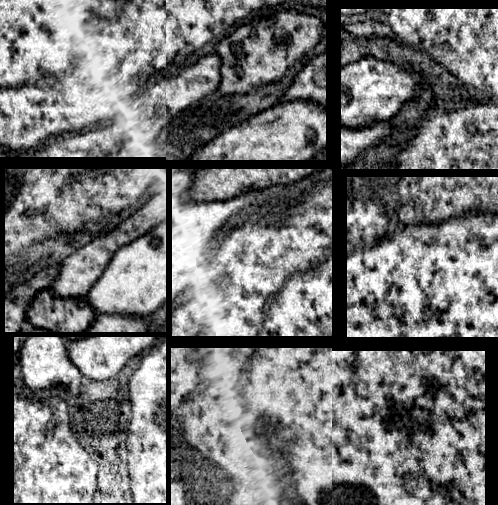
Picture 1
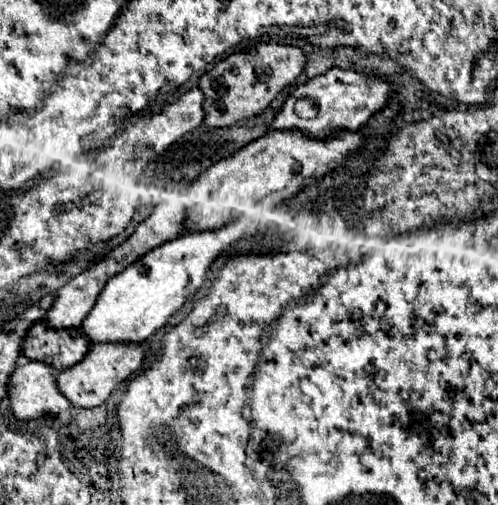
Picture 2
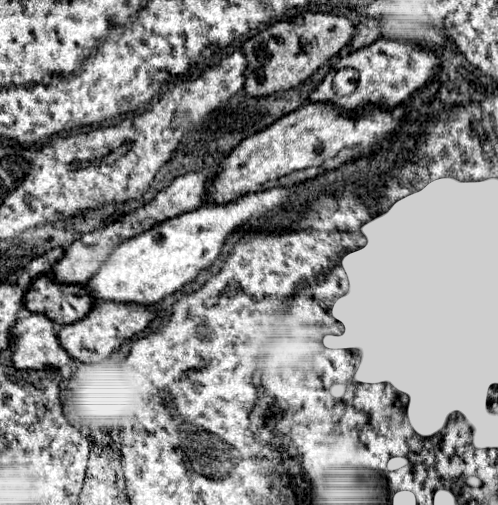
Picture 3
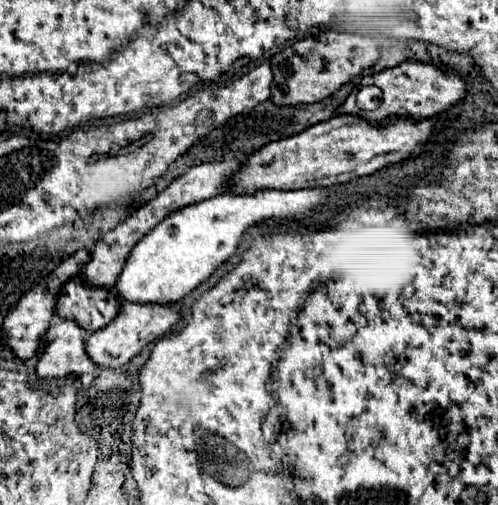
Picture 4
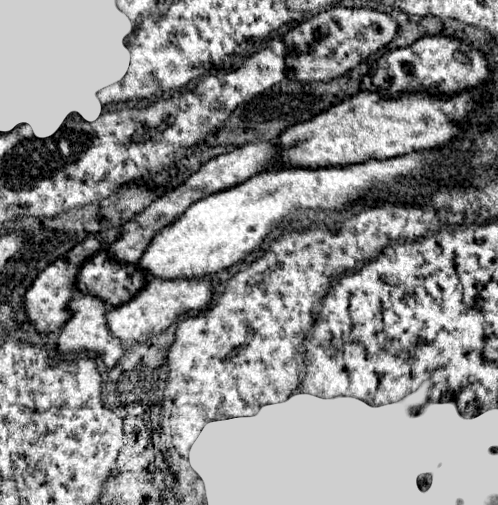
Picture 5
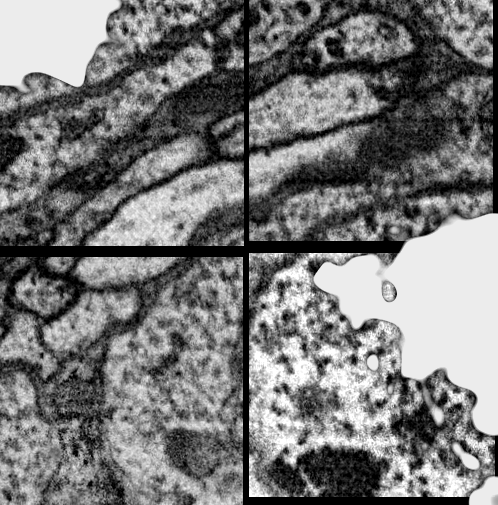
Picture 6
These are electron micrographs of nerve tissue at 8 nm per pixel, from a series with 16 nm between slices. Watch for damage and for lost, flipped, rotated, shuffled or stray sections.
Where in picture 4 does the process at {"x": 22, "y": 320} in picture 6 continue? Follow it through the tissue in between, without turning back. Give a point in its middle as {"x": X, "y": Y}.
{"x": 63, "y": 353}

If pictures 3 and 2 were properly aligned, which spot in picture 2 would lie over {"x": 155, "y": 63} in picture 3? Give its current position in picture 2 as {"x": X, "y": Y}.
{"x": 116, "y": 99}

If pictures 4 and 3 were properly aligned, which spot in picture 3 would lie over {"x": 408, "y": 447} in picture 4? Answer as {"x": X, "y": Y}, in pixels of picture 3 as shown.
{"x": 389, "y": 434}

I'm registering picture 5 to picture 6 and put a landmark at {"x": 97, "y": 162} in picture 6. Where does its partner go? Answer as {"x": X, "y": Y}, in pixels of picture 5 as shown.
{"x": 167, "y": 164}

